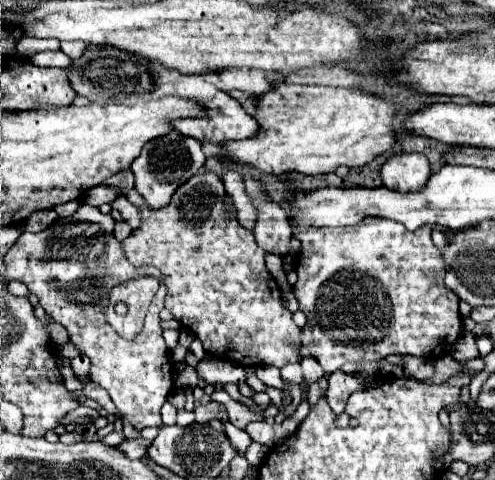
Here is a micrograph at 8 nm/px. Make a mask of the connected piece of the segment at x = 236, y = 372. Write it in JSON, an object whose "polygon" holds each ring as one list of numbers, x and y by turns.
{"polygon":[[228,358,203,359,196,366,198,377,206,384,242,384,244,382,244,370,240,364,232,364]]}

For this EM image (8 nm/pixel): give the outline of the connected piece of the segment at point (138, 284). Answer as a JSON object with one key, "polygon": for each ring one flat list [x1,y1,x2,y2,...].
{"polygon":[[144,276,130,280,128,284,122,284,122,288,114,288,110,292,110,306,106,316,122,338,132,338,140,332,156,288,158,280]]}

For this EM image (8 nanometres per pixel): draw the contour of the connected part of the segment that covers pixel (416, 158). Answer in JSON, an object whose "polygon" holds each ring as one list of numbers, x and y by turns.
{"polygon":[[402,152,384,162,380,168,380,178,386,188,400,192,416,192,424,188,430,178,430,162,424,154]]}

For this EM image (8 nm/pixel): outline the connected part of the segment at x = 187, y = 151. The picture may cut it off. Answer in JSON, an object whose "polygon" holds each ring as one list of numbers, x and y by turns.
{"polygon":[[170,132,164,138,156,138,150,140,140,156,132,162,132,172,134,172,134,188,140,192,140,196,144,198,146,206,152,210,164,208,170,204,172,194,176,192,176,188,180,188,184,184,184,180,190,180,196,172,202,170,204,166,204,152,200,148,198,140,188,140,188,136,180,136,178,132]]}

